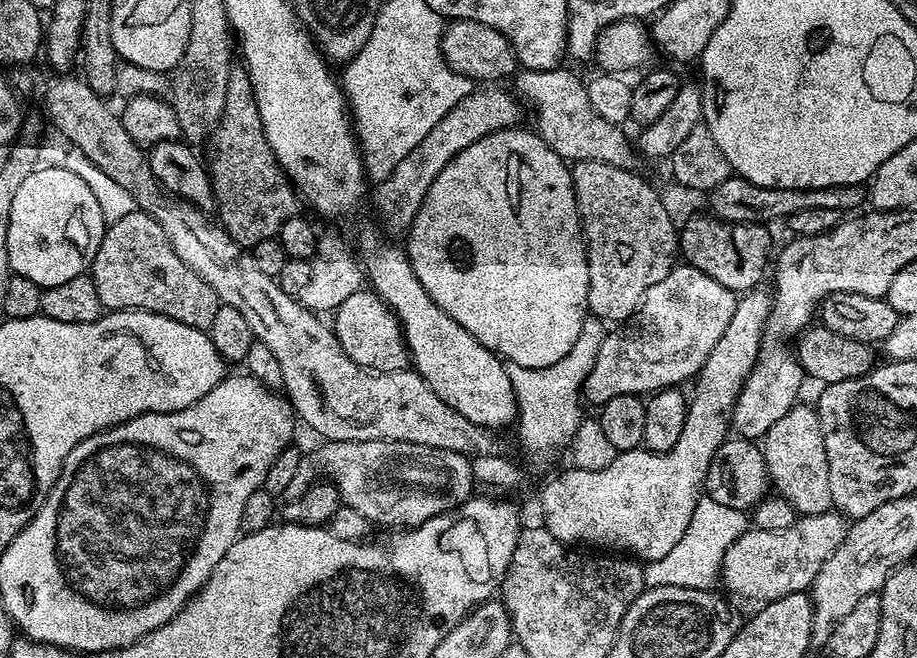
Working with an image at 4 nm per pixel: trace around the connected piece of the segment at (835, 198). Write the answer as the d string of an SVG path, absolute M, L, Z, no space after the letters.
M735 174L729 175L726 182L719 184L710 193L712 199L711 215L727 224L744 224L747 222L769 222L768 220L783 221L798 210L834 210L841 214L851 213L860 203L865 203L866 192L859 184L846 186L830 186L829 188L767 188L752 184Z

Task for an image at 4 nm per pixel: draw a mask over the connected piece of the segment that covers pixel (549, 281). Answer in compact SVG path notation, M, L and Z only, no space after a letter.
M524 126L499 128L497 132L492 132L488 137L492 139L492 148L478 150L478 148L484 148L481 140L466 146L466 150L457 154L444 167L442 174L438 174L438 178L434 178L434 186L430 186L411 228L406 233L408 261L418 282L422 282L422 290L426 290L426 294L430 294L434 303L442 310L446 310L446 314L450 314L450 318L454 318L454 322L458 322L458 326L462 326L462 330L466 330L478 342L482 342L482 346L486 346L505 361L512 361L525 368L552 366L560 361L570 350L570 346L577 341L585 317L589 315L588 249L584 242L580 209L576 207L572 169L561 156L554 154L554 150L550 150L550 146L546 146L546 142L538 133L529 129L527 132Z

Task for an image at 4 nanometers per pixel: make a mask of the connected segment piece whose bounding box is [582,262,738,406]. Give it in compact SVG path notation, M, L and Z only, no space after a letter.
M687 262L677 263L662 282L654 282L654 286L642 294L634 311L623 322L617 323L613 332L611 329L604 336L594 368L583 384L583 399L595 406L603 406L610 398L618 398L622 394L651 394L661 388L683 385L683 380L691 381L706 362L710 350L714 350L718 338L722 338L730 318L734 318L737 299L737 293L722 286L722 282L714 282L710 274L702 274L702 270Z

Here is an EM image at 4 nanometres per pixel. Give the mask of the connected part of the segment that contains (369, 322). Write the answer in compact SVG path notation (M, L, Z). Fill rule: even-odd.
M361 290L350 294L350 298L336 308L330 327L344 353L358 362L358 366L371 368L374 372L402 372L409 367L408 343L404 340L404 331L400 329L400 320L375 292Z

